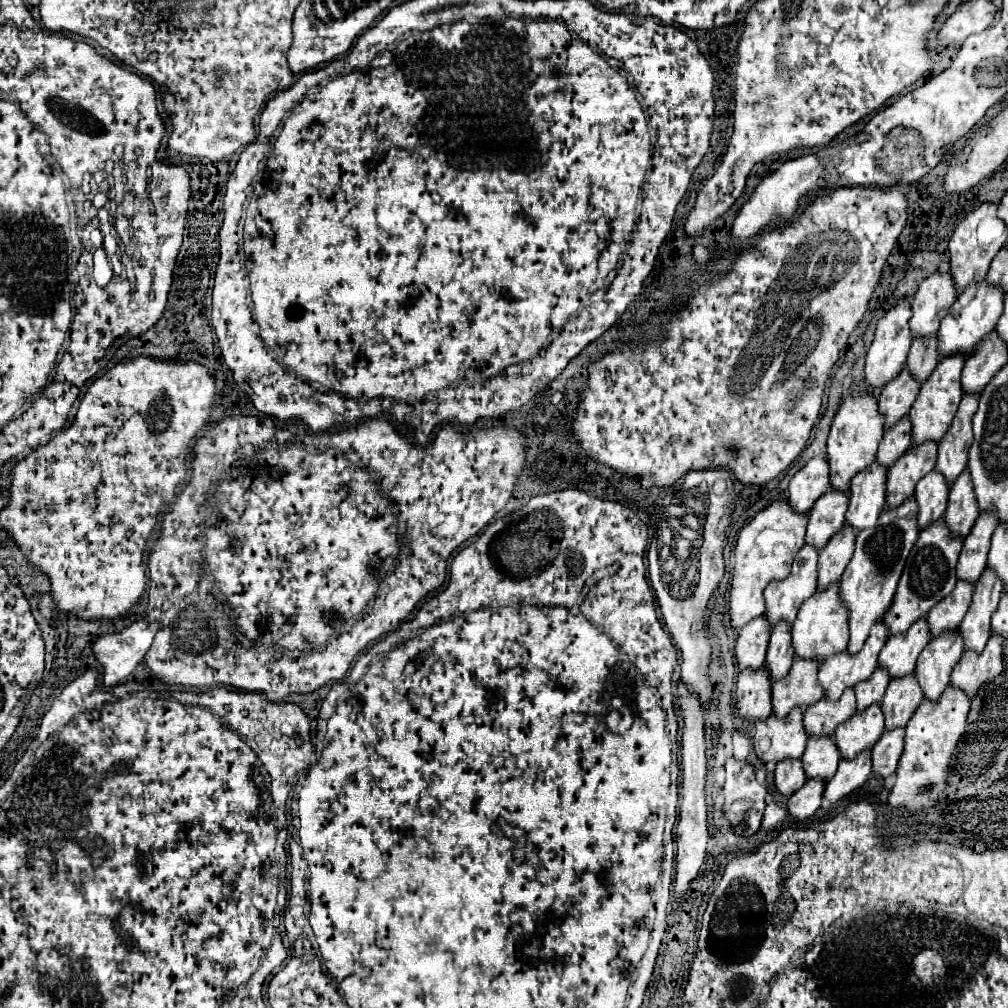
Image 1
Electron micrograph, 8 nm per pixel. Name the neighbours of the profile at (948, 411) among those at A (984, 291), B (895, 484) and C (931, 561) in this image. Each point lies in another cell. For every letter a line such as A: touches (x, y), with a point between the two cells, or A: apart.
A: touches (953, 356)
B: touches (923, 443)
C: apart

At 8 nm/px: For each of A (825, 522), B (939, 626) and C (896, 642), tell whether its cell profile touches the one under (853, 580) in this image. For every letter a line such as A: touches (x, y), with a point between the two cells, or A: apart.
A: apart
B: apart
C: apart

